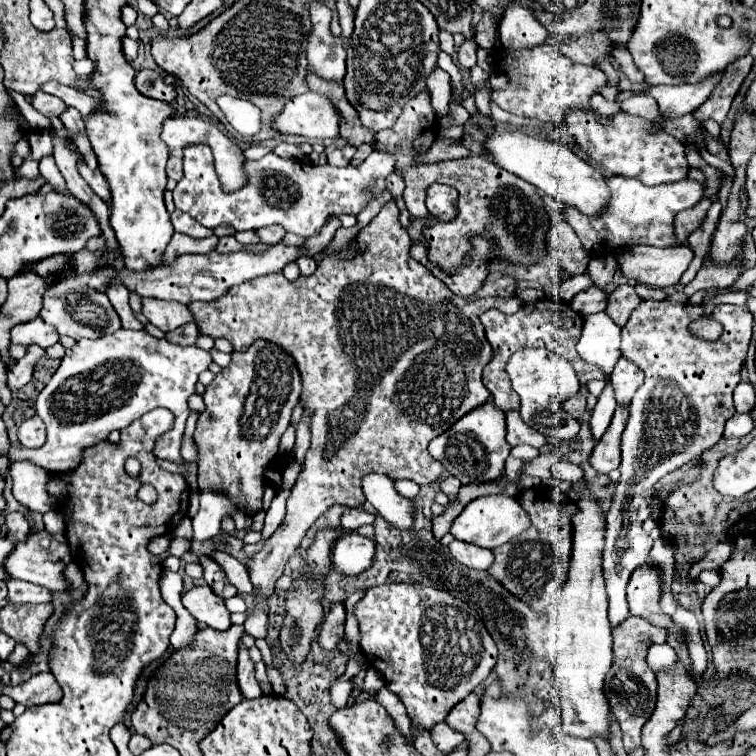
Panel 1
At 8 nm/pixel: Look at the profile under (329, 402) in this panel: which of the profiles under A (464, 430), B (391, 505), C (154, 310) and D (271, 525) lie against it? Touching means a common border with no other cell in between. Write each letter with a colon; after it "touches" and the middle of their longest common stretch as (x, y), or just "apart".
A: touches (447, 430)
B: touches (379, 473)
C: touches (190, 312)
D: touches (282, 519)

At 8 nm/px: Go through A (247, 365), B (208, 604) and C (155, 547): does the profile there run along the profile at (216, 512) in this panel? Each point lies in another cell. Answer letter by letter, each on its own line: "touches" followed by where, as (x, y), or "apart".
A: touches (222, 492)
B: apart
C: apart

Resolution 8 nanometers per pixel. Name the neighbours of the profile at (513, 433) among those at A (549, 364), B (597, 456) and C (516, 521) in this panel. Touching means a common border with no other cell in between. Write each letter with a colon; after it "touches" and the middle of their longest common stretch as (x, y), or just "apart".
A: touches (528, 424)
B: apart
C: apart

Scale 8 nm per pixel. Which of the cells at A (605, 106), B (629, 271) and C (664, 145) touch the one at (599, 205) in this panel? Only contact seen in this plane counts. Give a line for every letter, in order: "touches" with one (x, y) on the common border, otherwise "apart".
A: apart
B: apart
C: touches (601, 169)

